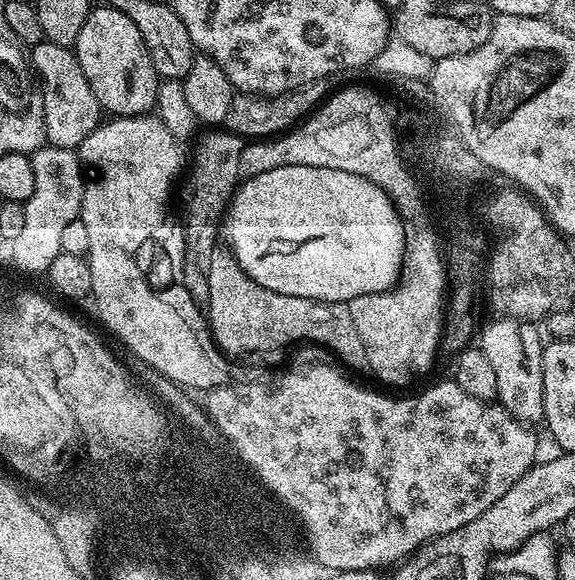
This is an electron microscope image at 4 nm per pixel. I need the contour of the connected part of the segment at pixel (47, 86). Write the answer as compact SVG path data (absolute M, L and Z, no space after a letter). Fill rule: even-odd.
M49 42L35 44L29 49L28 60L33 71L42 75L42 113L40 119L46 128L47 141L56 148L72 148L77 150L96 130L104 113L96 102L96 94L92 94L92 86L88 86L88 78L84 78L84 70L80 70L80 62L73 51L64 46L56 46Z

